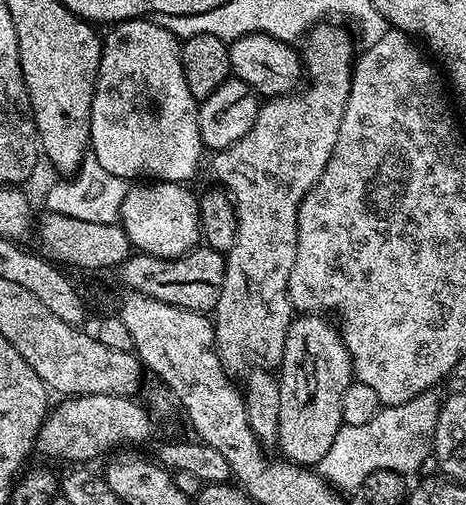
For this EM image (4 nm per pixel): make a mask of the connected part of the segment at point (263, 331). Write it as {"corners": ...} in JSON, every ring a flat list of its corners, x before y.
{"corners":[[340,23,313,25,302,41,302,64,308,89,301,88,283,97,267,98,260,106,258,119,254,119,254,127,250,127,246,135,242,135,242,139,238,139,238,143,229,149,211,154,212,173,221,181,217,182,224,192,231,197,238,218,236,246,226,255,224,286,214,310,216,353,224,368,232,375,236,375,243,365,250,364,252,357,256,361,265,361,263,364,268,367,279,366,282,359,286,331,294,316,288,294,288,280,298,247,298,207,322,175,326,163,330,163,350,95,354,64,353,34,348,34,343,27]]}

